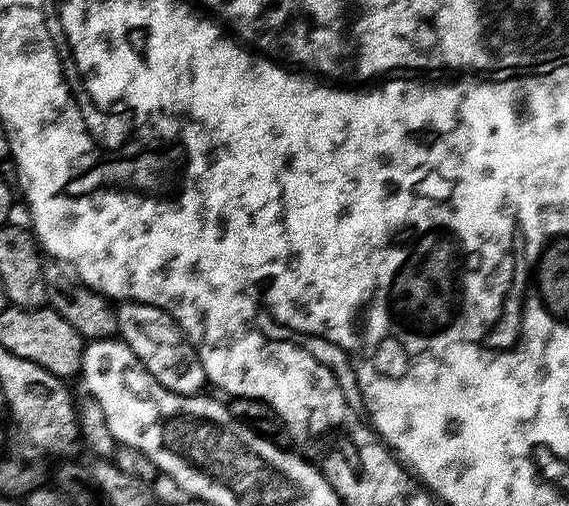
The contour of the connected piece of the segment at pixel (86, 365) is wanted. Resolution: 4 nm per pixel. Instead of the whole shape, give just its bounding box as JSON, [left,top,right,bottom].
[78,336,166,447]

